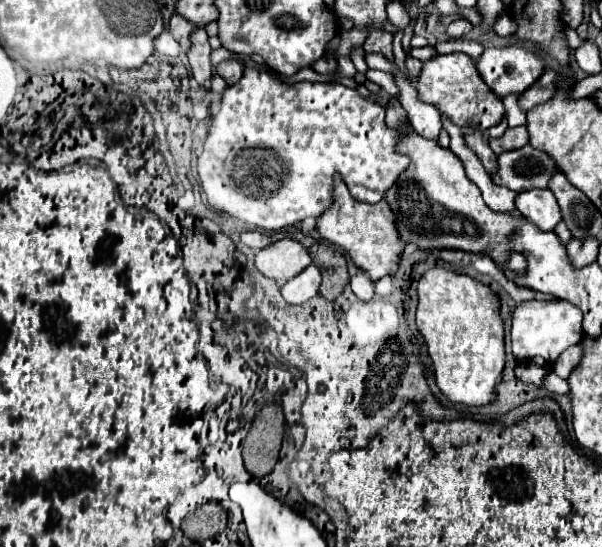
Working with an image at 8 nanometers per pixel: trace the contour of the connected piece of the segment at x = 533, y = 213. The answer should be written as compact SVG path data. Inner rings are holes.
M550 189L518 193L516 209L542 231L554 231L562 221L562 211L558 209L558 201L554 201L554 193L550 193Z

